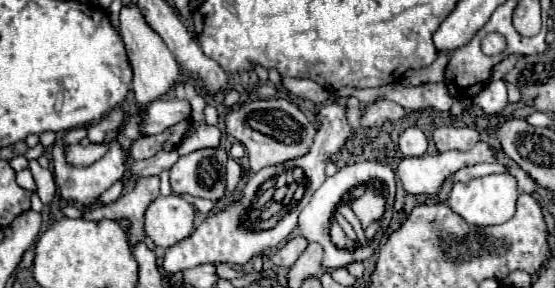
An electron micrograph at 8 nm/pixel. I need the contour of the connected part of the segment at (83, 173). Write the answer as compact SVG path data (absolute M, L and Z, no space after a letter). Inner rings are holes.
M112 144L104 158L86 168L72 168L64 160L56 160L54 178L62 198L90 206L94 200L98 200L100 192L122 180L126 162L128 154L118 144Z

